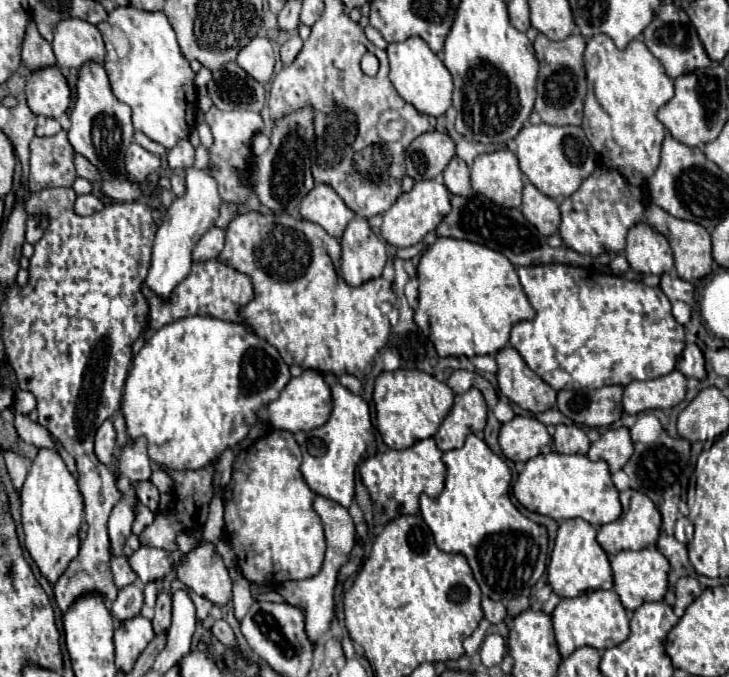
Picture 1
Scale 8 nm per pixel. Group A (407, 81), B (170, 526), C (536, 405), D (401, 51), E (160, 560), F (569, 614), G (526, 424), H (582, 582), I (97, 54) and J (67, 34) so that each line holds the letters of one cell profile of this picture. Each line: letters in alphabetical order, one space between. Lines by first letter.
A D
B
C
E
F
G
H
I J

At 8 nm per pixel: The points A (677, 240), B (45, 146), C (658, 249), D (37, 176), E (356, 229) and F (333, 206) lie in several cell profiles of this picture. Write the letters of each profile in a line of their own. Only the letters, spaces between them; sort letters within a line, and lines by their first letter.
A
B D
C
E
F

